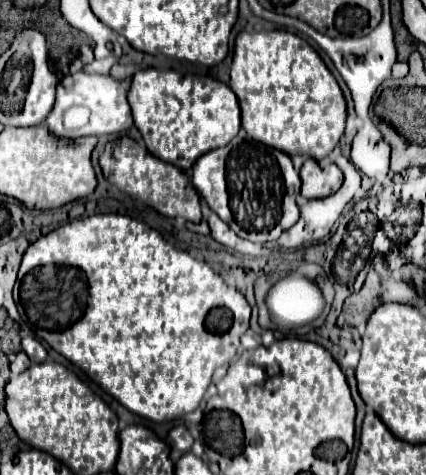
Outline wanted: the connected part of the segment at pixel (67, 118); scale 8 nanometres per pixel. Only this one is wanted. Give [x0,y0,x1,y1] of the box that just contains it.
[46,71,134,139]

